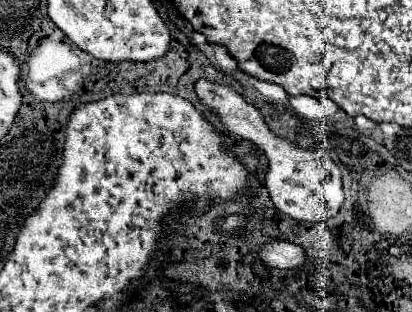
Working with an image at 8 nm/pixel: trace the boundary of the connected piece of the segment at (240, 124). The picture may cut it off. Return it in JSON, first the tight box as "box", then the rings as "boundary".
{"box":[195,78,345,222],"boundary":[[[199,78],[195,82],[195,92],[211,110],[217,112],[217,116],[221,118],[221,122],[225,124],[227,130],[239,134],[241,138],[251,140],[265,152],[265,156],[269,160],[265,186],[269,190],[273,204],[281,212],[285,212],[287,216],[291,216],[295,220],[303,220],[303,222],[323,222],[327,218],[337,216],[337,212],[341,210],[341,204],[345,200],[343,180],[341,180],[339,166],[325,152],[305,150],[305,148],[299,148],[297,144],[289,142],[287,138],[277,136],[267,126],[263,114],[253,104],[245,102],[245,98],[241,94],[237,94],[231,86],[215,84],[215,82],[209,82],[207,78]]]}

